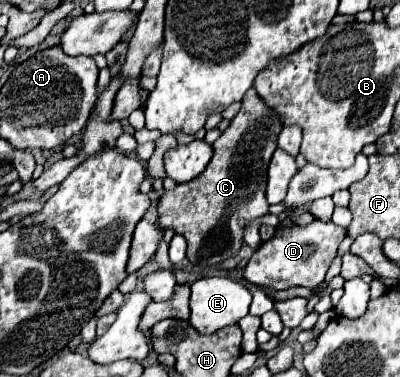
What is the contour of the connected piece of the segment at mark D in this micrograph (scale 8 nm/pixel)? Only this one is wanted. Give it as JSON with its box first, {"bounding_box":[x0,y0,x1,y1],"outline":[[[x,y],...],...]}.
{"bounding_box":[244,219,346,289],"outline":[[[314,219],[306,227],[280,225],[276,229],[276,235],[272,239],[268,239],[266,243],[262,243],[256,249],[256,253],[250,257],[250,261],[244,269],[244,279],[250,283],[266,285],[270,289],[290,289],[296,285],[314,289],[324,281],[324,275],[326,275],[328,267],[332,265],[332,261],[336,257],[336,249],[344,237],[346,237],[346,229],[334,225],[332,221],[322,223],[322,221]]]}

